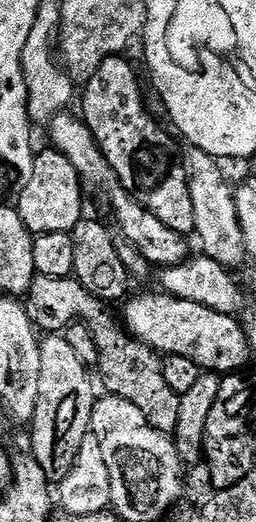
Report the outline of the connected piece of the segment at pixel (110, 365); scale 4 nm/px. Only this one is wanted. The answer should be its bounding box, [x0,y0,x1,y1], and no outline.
[23,276,181,435]

